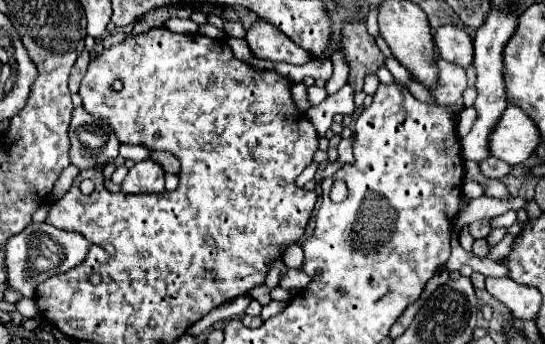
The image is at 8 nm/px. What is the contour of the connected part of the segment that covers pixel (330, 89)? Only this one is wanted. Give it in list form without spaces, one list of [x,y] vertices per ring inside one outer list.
[[[343,53],[331,55],[331,61],[333,61],[333,65],[335,65],[335,71],[333,71],[333,77],[331,77],[331,79],[327,81],[327,85],[325,85],[327,95],[337,93],[337,91],[347,83],[347,63],[343,63]]]

